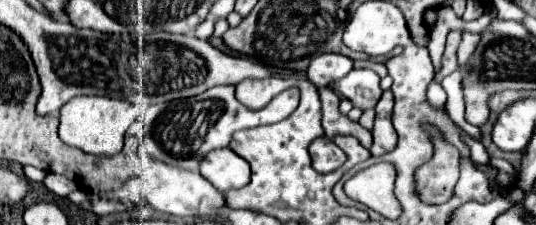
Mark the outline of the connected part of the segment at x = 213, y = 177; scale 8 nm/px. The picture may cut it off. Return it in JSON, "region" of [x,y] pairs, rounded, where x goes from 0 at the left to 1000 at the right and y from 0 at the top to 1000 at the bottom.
{"region":[[[429,658],[396,667],[373,720],[373,773],[410,853],[455,836],[466,809],[466,729]]]}

